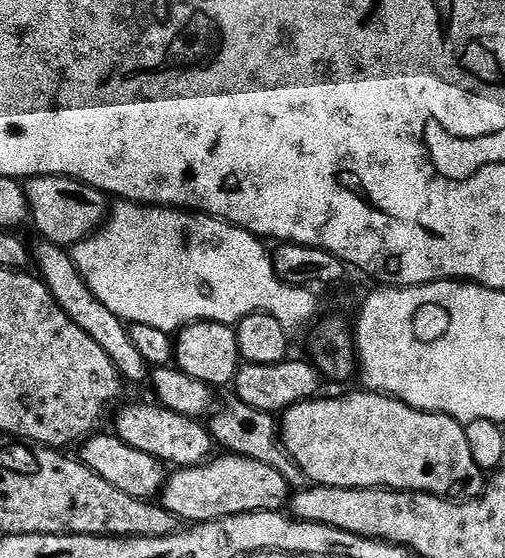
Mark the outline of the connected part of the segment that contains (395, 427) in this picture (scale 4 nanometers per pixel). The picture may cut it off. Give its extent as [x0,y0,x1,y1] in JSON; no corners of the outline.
[279,389,483,497]

